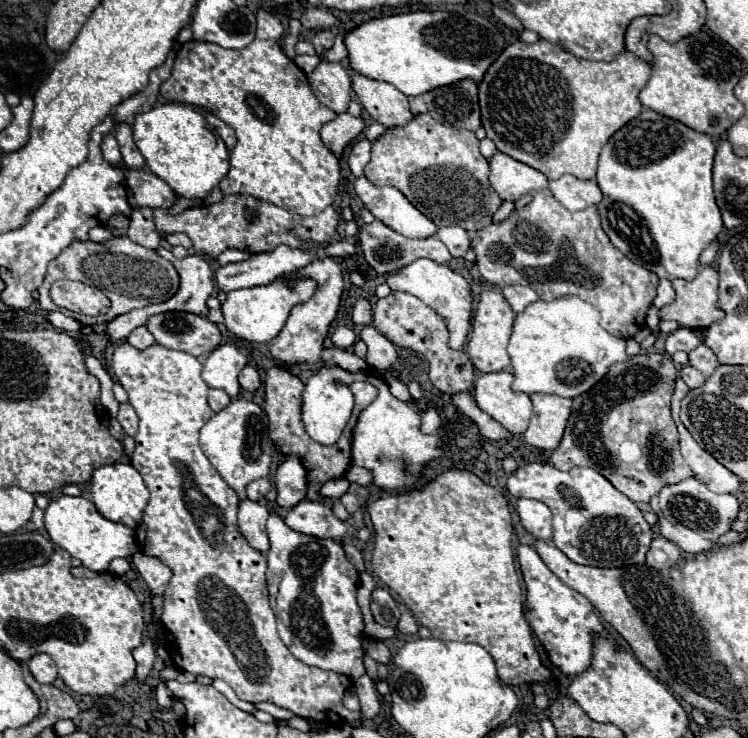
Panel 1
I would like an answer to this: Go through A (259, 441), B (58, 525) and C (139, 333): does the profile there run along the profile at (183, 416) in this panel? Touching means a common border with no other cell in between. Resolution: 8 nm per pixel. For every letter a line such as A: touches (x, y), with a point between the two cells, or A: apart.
A: touches (213, 465)
B: touches (136, 540)
C: touches (137, 347)

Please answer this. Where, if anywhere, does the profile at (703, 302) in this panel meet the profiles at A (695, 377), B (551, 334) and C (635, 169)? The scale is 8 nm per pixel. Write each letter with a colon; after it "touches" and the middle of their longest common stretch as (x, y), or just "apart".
A: apart
B: apart
C: touches (688, 279)

